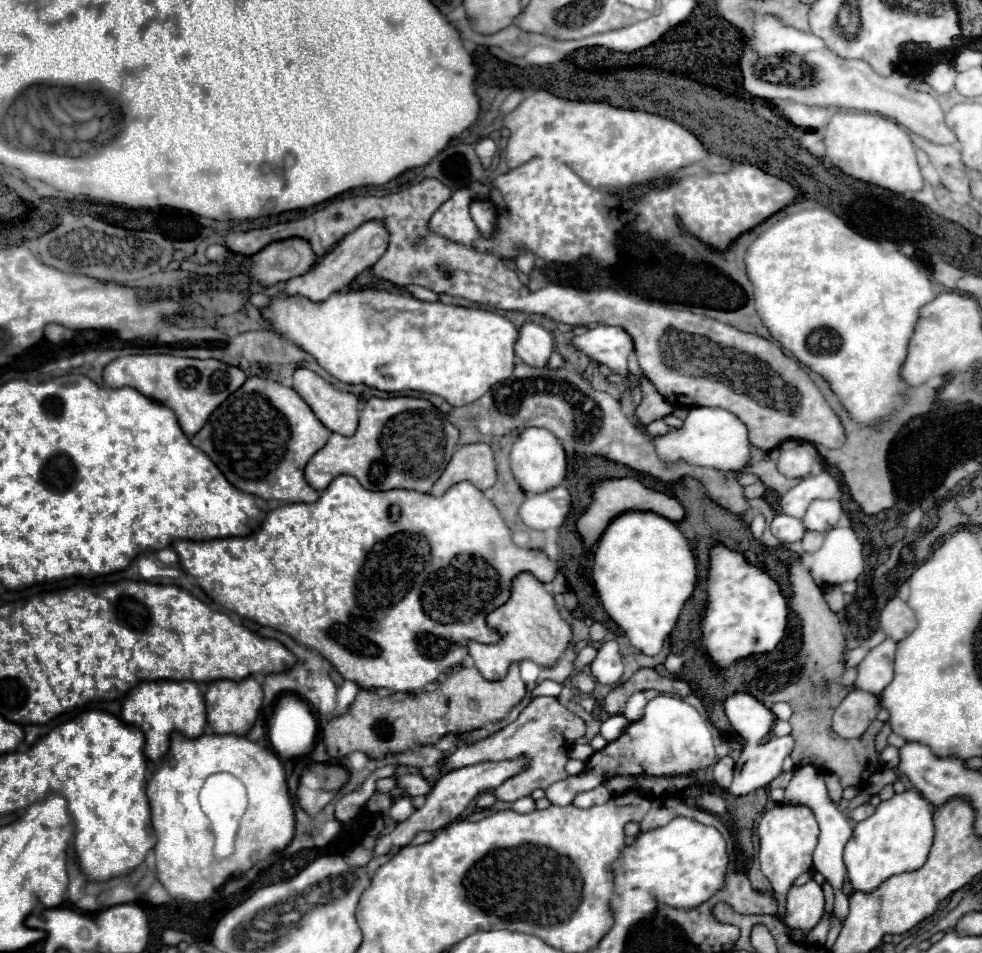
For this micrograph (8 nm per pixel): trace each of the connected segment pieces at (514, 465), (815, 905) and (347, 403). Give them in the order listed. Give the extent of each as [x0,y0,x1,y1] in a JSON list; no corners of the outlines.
[[511,428,565,492],[783,880,825,932],[293,368,359,436]]

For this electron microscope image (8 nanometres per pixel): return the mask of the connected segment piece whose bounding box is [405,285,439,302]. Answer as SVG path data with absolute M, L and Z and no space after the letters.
M409 285L405 287L405 289L411 292L415 298L419 298L419 300L427 300L427 302L431 302L431 300L439 300L439 296L437 296L435 292L431 292L431 290L423 288L423 286Z

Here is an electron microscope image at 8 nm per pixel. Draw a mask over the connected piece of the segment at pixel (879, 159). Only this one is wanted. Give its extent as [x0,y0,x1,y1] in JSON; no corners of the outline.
[825,112,923,194]

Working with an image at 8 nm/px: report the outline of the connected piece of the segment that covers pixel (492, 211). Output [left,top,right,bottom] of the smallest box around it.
[469,200,497,238]

